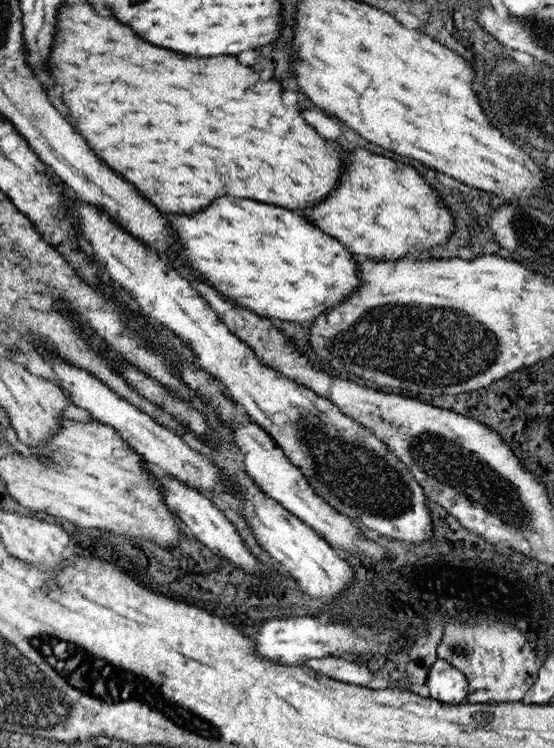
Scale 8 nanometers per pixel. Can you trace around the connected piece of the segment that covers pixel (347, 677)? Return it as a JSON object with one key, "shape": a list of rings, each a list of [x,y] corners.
{"shape":[[[327,656],[307,659],[301,664],[321,676],[335,680],[335,682],[366,687],[366,684],[373,679],[371,672],[365,666],[359,666],[359,664],[353,664],[353,662],[347,662],[347,660]]]}

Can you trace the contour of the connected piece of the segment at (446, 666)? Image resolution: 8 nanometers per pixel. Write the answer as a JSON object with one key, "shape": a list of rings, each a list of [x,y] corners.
{"shape":[[[436,658],[427,673],[426,685],[431,700],[439,704],[460,705],[467,696],[463,674],[448,662]]]}

